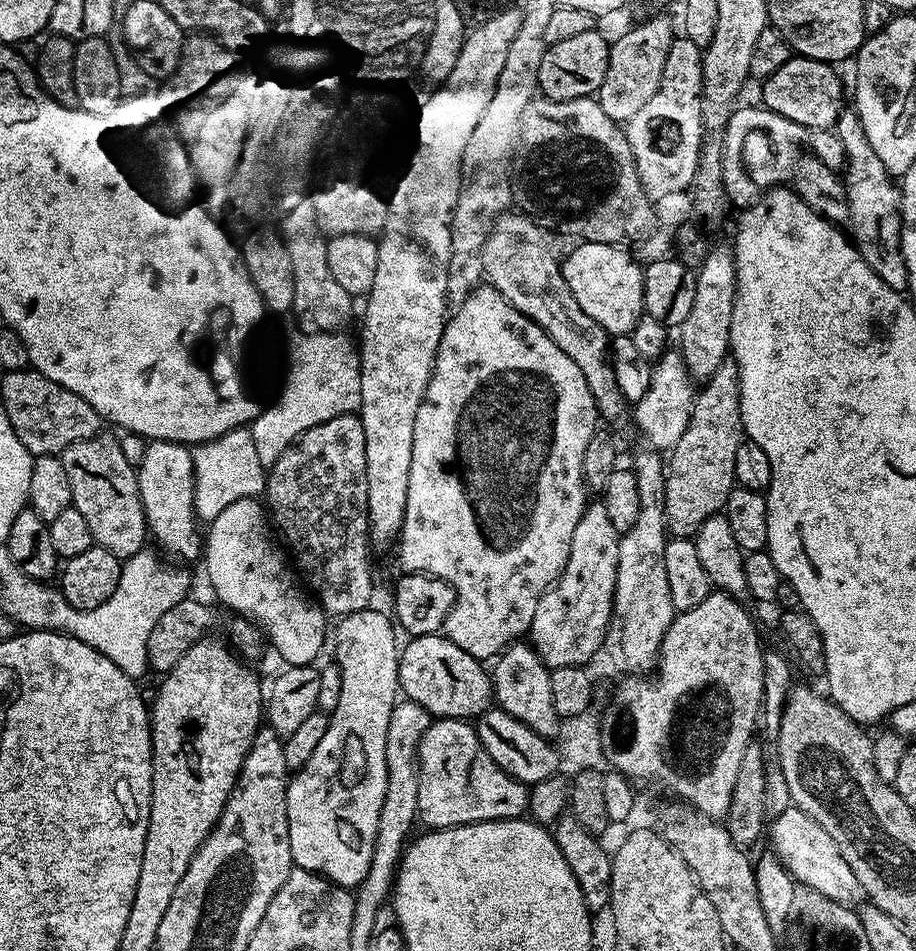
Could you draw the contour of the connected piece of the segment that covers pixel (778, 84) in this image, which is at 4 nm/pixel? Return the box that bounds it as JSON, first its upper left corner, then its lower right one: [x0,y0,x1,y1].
[761,56,846,131]

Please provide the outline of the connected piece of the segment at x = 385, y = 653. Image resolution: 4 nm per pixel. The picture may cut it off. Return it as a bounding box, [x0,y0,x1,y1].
[288,606,400,888]

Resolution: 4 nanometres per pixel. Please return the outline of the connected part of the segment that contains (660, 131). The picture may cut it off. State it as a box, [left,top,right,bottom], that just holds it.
[624,36,706,152]

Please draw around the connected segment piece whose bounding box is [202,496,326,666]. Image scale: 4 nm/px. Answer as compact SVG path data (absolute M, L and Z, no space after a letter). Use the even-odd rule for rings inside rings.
M250 496L238 502L230 502L230 506L226 506L226 510L218 514L218 518L211 520L207 528L208 540L206 536L206 543L202 548L202 561L204 560L208 580L212 583L217 598L226 607L233 608L232 612L237 617L252 621L266 637L267 643L269 640L273 650L285 660L283 662L285 665L311 665L315 661L315 656L324 648L326 613L320 604L305 591L302 584L302 589L300 589L299 582L292 577L292 572L288 569L287 562L284 561L285 549L278 543L270 527L270 516L265 505L259 499Z

